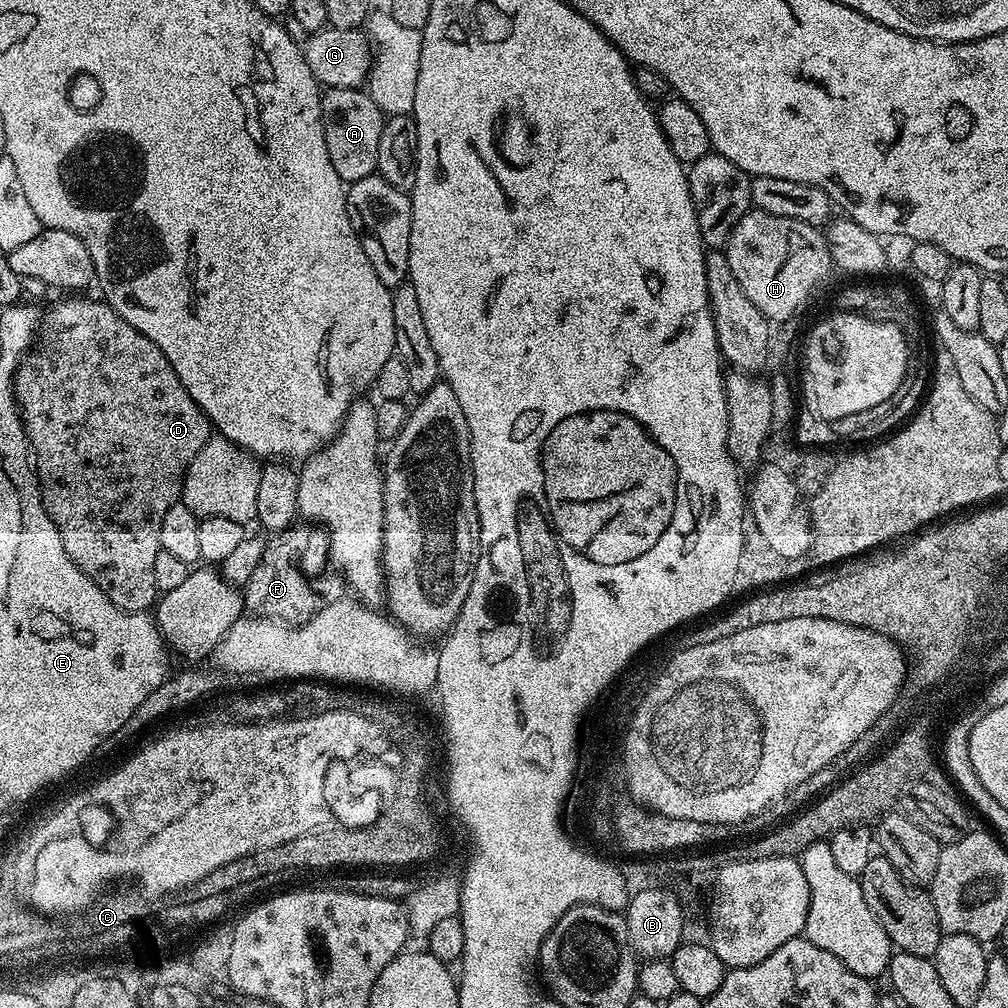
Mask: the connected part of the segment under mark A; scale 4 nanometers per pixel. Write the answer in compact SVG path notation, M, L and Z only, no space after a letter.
M330 88L321 95L322 122L326 150L330 150L330 162L341 182L361 180L376 172L378 142L386 119L385 113L360 88Z

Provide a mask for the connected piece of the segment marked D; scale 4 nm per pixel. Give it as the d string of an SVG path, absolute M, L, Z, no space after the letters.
M80 294L69 295L69 300L58 301L49 312L43 313L38 325L38 343L16 365L12 391L16 393L16 406L20 410L20 419L24 421L28 447L40 478L40 497L44 500L46 514L50 514L62 538L62 546L66 546L66 554L70 554L74 566L90 577L103 590L106 598L114 602L114 606L127 612L148 612L158 600L154 586L154 558L161 549L162 518L170 506L181 503L184 476L188 473L190 462L194 462L198 450L202 450L202 446L212 439L214 429L208 415L198 407L194 398L190 398L178 374L174 374L174 366L170 366L166 354L162 354L162 350L158 350L158 346L154 346L146 334L134 330L134 326L130 326L130 322L126 322L126 318L119 316L103 299L83 300L82 297Z

